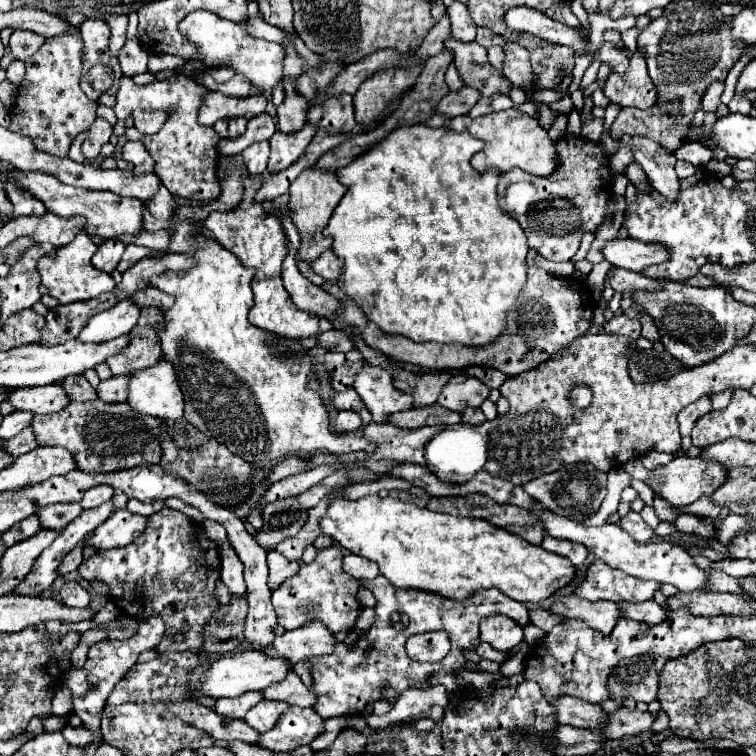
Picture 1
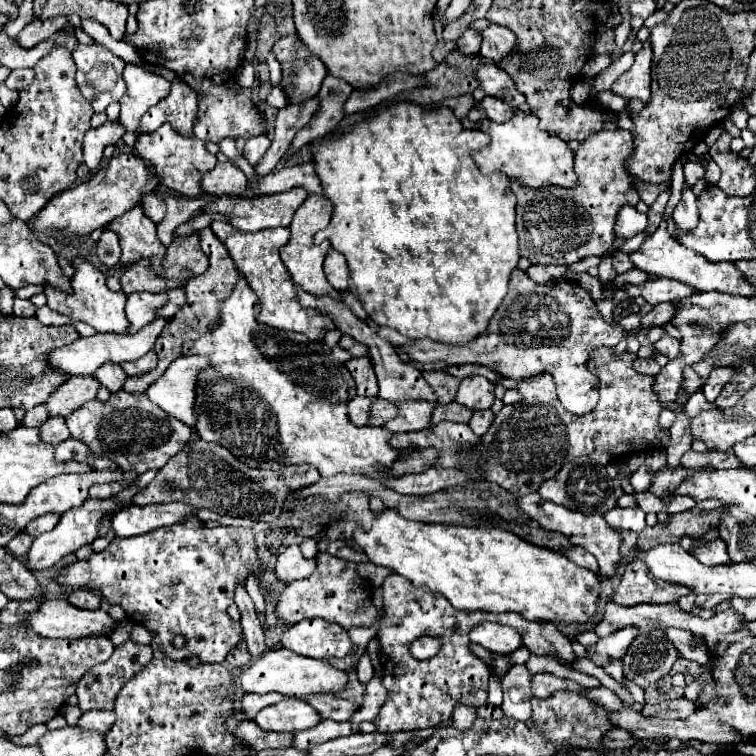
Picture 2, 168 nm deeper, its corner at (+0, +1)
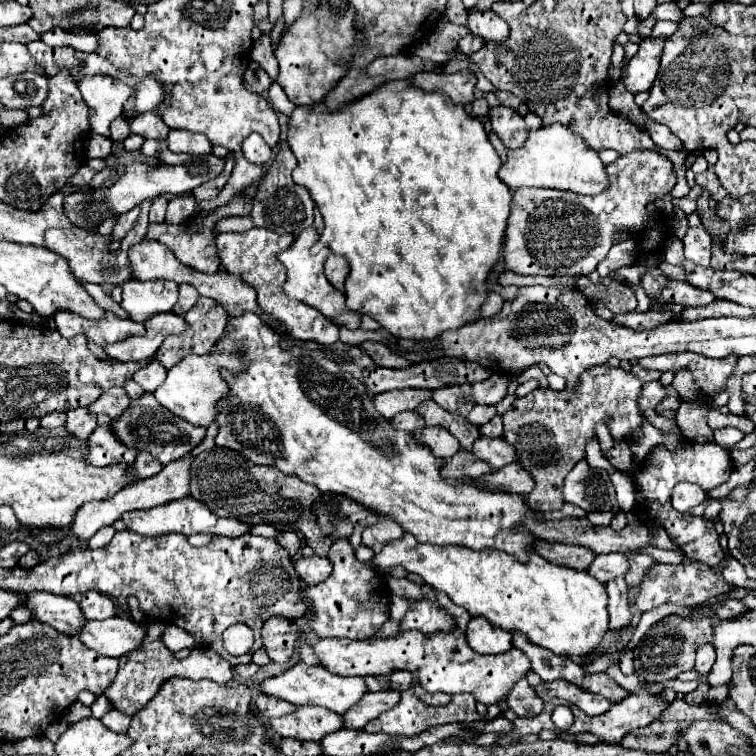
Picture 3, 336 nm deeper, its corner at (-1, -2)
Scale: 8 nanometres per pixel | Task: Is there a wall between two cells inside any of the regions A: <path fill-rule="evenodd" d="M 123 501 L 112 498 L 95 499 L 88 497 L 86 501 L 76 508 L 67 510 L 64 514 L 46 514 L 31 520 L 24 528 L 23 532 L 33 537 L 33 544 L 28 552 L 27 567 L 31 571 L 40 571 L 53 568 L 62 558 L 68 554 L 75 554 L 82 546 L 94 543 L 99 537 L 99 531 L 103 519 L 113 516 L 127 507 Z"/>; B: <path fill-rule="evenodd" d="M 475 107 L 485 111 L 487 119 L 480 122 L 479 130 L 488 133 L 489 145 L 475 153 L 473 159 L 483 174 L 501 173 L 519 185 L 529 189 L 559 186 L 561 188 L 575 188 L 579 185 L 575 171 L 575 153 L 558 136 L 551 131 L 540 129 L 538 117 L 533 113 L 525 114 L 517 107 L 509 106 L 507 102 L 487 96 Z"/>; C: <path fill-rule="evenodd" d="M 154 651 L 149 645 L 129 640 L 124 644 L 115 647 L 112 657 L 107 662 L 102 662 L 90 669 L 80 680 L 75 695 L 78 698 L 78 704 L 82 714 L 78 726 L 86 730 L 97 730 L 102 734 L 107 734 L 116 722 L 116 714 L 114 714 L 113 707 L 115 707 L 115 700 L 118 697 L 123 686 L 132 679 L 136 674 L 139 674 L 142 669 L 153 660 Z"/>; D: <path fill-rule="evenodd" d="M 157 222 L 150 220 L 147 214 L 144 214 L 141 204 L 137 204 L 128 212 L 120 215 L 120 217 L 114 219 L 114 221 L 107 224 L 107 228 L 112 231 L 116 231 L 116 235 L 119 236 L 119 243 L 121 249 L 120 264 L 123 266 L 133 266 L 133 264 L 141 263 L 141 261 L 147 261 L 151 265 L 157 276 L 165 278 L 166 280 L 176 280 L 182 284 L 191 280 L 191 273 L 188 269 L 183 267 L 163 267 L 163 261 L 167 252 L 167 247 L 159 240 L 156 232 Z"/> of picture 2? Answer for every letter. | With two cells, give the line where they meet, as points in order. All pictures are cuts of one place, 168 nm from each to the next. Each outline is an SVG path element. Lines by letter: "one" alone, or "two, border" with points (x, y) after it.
A: two, border (59, 516), (52, 529), (33, 537)
B: two, border (517, 110), (513, 117), (503, 122), (487, 119)
C: two, border (112, 711), (92, 709), (83, 712)
D: one

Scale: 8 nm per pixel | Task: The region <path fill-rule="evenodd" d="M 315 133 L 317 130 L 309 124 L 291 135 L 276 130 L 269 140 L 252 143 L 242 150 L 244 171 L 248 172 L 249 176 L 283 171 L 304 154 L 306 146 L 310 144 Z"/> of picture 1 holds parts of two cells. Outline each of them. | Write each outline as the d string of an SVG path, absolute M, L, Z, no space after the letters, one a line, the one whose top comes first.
M309 124L304 125L296 134L287 135L279 130L274 132L269 139L271 155L269 155L267 173L274 174L290 167L296 159L299 159L310 144L310 140L317 130Z
M269 140L252 143L241 152L245 164L244 171L248 172L249 176L266 175L269 155L271 155Z

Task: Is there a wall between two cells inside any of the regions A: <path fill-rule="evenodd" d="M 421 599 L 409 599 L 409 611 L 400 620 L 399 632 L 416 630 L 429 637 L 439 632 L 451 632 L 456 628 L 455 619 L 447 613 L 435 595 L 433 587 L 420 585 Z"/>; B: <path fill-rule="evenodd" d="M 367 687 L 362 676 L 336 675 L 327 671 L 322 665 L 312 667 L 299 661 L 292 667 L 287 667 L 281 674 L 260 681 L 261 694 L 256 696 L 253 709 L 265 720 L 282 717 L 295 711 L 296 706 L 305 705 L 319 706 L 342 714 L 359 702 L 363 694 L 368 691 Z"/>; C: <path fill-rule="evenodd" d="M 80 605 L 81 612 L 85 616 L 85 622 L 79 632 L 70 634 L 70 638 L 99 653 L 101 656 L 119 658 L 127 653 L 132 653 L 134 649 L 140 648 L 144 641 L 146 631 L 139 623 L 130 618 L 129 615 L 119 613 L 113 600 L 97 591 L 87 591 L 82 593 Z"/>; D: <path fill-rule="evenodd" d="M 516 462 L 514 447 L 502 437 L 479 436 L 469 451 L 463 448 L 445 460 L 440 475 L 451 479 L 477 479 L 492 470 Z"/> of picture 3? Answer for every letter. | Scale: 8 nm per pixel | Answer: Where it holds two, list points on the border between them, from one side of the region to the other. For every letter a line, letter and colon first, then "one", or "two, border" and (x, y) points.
A: one
B: two, border (261, 694), (277, 696), (295, 706)
C: two, border (120, 614), (101, 619), (85, 618)
D: two, border (469, 450), (480, 460), (491, 470)

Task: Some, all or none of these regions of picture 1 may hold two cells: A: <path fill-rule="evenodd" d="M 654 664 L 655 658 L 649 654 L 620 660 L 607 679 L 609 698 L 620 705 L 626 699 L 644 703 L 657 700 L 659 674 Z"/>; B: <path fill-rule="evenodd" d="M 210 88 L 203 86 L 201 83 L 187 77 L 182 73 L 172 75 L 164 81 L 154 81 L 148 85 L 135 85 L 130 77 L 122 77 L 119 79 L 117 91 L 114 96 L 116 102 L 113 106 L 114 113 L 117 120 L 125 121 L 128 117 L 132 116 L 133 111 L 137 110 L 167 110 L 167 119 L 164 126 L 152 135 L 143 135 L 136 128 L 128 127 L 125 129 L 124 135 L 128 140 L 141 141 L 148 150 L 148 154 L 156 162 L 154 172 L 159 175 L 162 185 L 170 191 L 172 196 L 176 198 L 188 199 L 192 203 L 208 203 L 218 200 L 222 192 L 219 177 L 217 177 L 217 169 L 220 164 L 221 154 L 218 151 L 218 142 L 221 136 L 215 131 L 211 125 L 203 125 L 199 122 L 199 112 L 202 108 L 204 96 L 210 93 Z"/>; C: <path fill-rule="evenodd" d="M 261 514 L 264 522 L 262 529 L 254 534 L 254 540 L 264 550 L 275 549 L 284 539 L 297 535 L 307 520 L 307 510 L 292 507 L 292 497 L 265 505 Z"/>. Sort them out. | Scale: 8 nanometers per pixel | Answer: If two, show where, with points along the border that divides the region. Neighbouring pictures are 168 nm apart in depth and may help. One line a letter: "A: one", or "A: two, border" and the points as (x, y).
A: one
B: one
C: one

